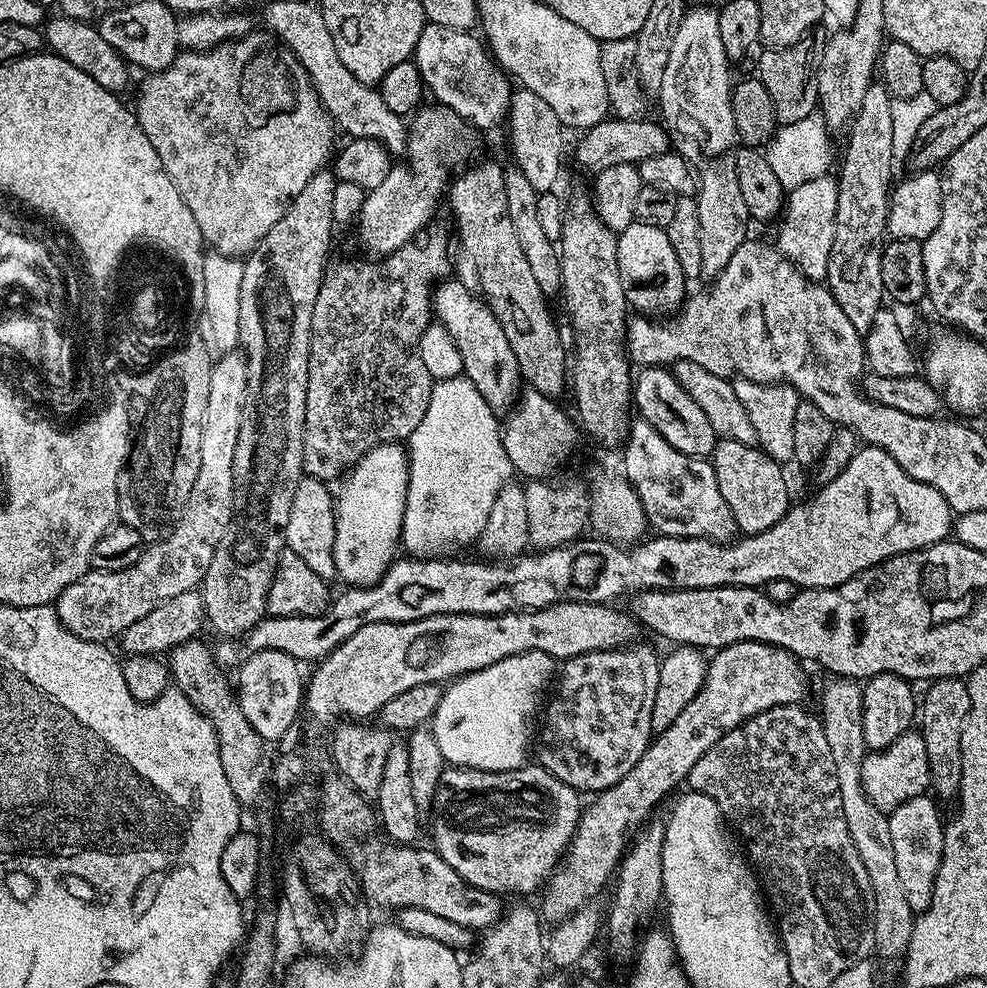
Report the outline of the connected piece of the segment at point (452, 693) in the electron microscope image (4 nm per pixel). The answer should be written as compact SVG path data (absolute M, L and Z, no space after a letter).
M523 652L510 658L502 658L502 662L494 662L494 666L486 666L451 681L441 691L438 710L430 721L431 734L443 759L457 768L477 768L483 772L505 772L523 768L530 756L530 741L534 736L532 719L535 716L537 719L538 709L541 707L540 695L543 694L548 679L550 684L554 676L552 664L554 665L554 657L550 654Z

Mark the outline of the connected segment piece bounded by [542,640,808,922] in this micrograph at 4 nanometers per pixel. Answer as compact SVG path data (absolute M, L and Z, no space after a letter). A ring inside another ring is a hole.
M755 640L750 641L738 641L736 643L731 643L723 648L717 649L709 659L708 669L705 671L705 678L701 684L701 689L698 690L697 696L693 698L682 714L679 714L678 718L674 719L674 722L667 726L664 732L659 733L653 739L652 743L648 745L646 754L642 754L642 758L638 758L638 766L634 766L634 770L630 770L630 774L626 774L626 778L622 778L614 786L610 786L602 793L599 793L595 797L596 800L592 805L585 807L580 813L580 821L576 827L576 832L572 836L572 841L568 843L568 849L564 852L564 859L560 861L556 866L555 872L548 877L546 883L543 885L542 893L544 892L544 912L542 908L542 916L545 921L552 920L551 922L559 922L567 919L570 916L575 915L577 912L581 911L585 907L583 905L587 900L592 899L604 886L604 883L609 883L609 880L613 877L616 869L620 865L620 861L623 859L626 847L630 842L630 837L653 815L652 808L656 808L672 791L675 790L679 784L683 785L687 781L690 770L694 770L694 762L698 762L698 758L702 758L702 754L706 754L706 750L710 750L710 746L714 746L714 742L718 742L718 738L722 738L726 734L730 734L730 730L734 730L739 724L745 724L750 718L754 718L758 714L762 714L766 710L771 708L780 708L783 704L795 704L799 705L801 703L800 699L804 696L804 691L808 688L808 680L804 677L805 665L801 663L797 657L793 656L787 648L779 648L777 646L771 646L770 644L765 644L763 642L757 642ZM596 823L596 832L592 832L588 836L587 828L588 824Z

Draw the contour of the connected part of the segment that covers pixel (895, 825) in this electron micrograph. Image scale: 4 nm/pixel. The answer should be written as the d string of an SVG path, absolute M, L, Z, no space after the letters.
M925 794L910 798L910 802L902 802L902 806L888 813L890 839L894 845L894 863L898 878L902 882L902 890L906 893L906 902L910 902L910 910L914 914L925 912L930 906L938 866L942 862L945 821L940 820L940 812L935 803L937 801L931 795Z

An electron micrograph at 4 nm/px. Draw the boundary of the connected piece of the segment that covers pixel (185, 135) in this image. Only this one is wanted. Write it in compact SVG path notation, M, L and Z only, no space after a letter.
M267 30L243 36L217 44L215 48L207 50L181 51L169 68L143 77L145 80L144 85L140 88L140 97L137 98L136 104L134 103L136 120L142 126L146 138L150 138L150 146L154 146L154 150L158 150L158 158L162 162L166 174L170 174L178 194L182 194L186 206L190 206L190 214L194 214L194 222L198 222L198 230L202 230L205 245L211 251L237 258L247 257L249 252L254 251L258 242L262 242L262 238L266 238L266 234L270 234L271 228L286 214L290 202L294 202L294 198L298 198L298 194L306 186L306 182L310 182L310 178L314 178L314 174L321 172L327 165L324 163L328 159L329 163L334 156L334 148L332 152L332 132L334 133L332 117L324 109L320 95L316 92L308 71L300 64L300 59Z

